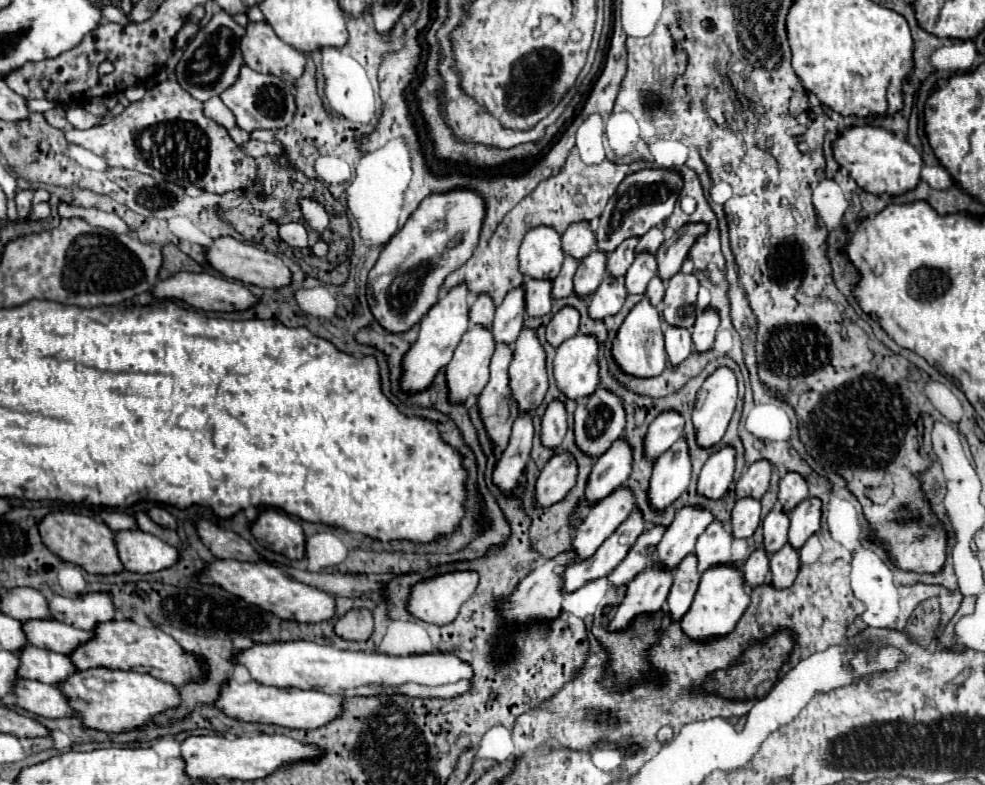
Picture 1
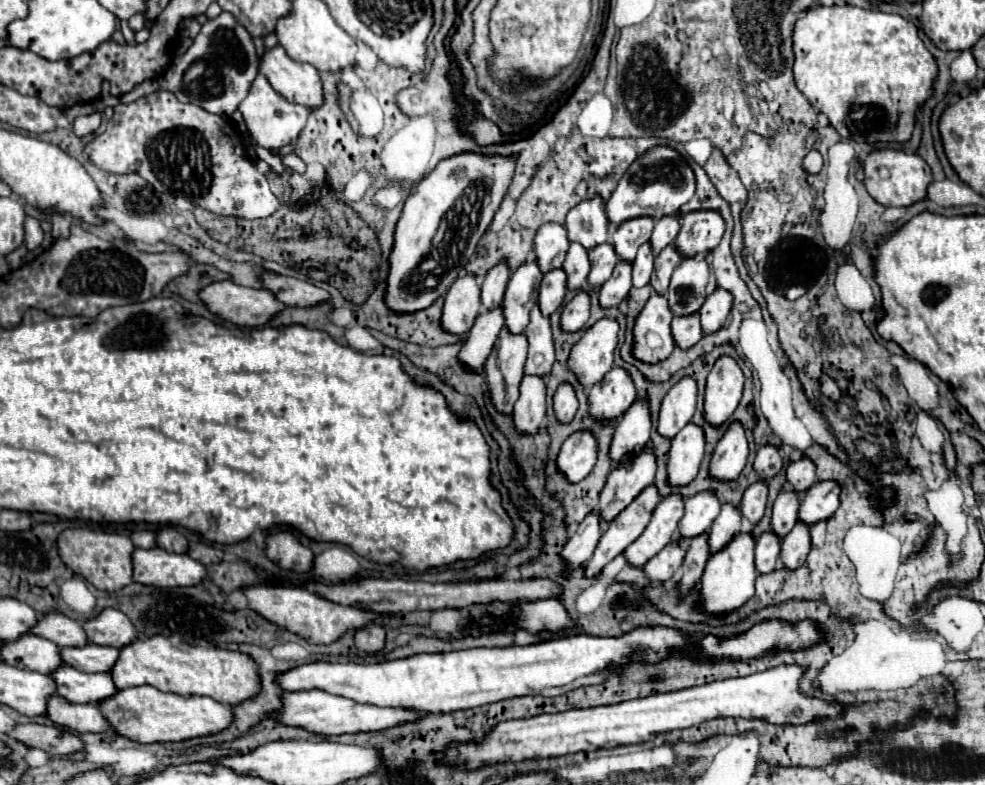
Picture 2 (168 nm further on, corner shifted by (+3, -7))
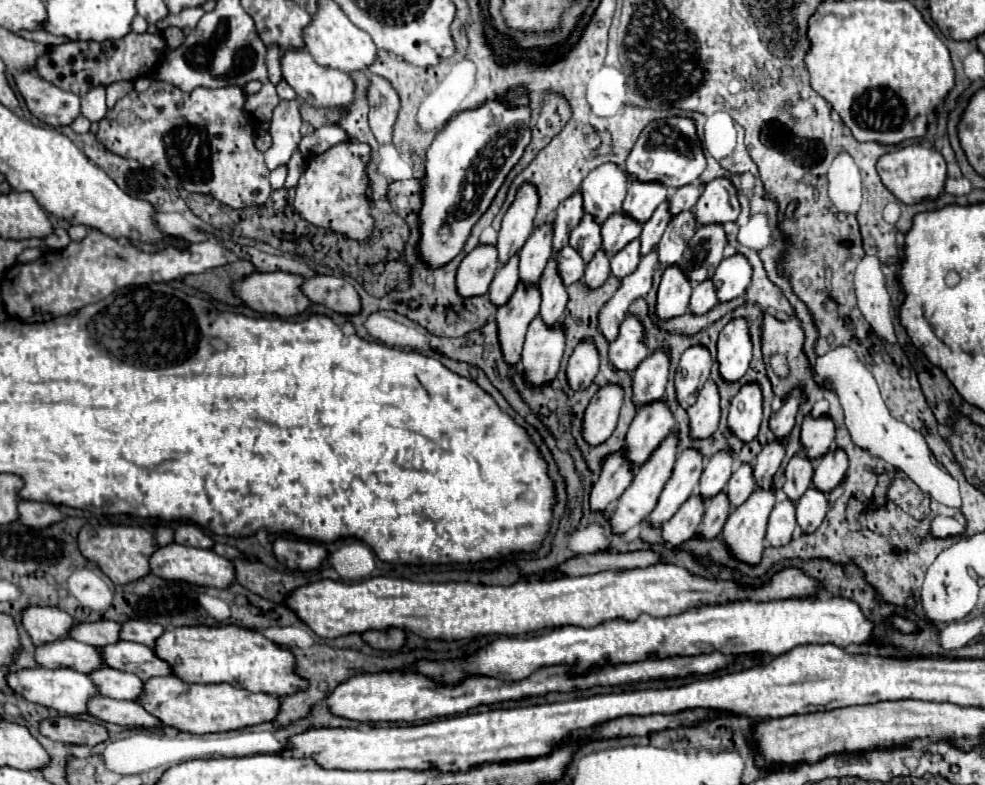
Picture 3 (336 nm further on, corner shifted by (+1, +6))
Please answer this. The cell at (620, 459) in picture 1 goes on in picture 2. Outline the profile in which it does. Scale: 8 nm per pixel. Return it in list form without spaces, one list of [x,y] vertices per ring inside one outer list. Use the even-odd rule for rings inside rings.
[[[636,399],[616,425],[616,433],[610,445],[612,461],[620,463],[624,461],[624,457],[640,453],[650,441],[650,429],[652,429],[652,415],[648,401]]]

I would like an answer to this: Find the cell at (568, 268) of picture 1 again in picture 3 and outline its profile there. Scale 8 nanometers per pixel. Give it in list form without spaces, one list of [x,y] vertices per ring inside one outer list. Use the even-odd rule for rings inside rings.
[[[584,216],[582,222],[570,232],[570,246],[584,258],[584,262],[594,258],[600,244],[600,226],[594,224],[592,216]]]

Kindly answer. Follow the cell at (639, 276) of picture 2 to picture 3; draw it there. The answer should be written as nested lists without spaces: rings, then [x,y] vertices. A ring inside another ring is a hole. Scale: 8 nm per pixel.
[[[662,202],[656,208],[656,212],[652,214],[652,218],[642,228],[642,234],[640,234],[640,242],[642,242],[640,256],[646,256],[646,254],[650,254],[656,248],[656,244],[662,238],[662,234],[664,234],[664,230],[666,230],[666,226],[668,226],[670,220],[672,220],[672,216],[668,214],[666,202]]]

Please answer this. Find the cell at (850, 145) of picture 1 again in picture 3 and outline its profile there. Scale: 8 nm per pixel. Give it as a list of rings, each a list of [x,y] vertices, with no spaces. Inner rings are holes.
[[[922,144],[902,146],[896,152],[888,152],[880,156],[876,170],[880,174],[882,184],[904,204],[916,204],[924,198],[938,198],[944,190],[946,162],[938,150],[922,146]]]

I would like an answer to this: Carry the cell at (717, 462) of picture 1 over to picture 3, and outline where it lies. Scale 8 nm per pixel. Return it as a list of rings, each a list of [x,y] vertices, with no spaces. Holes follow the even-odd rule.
[[[746,384],[734,396],[728,412],[728,430],[742,442],[756,438],[762,420],[762,392],[758,384]]]

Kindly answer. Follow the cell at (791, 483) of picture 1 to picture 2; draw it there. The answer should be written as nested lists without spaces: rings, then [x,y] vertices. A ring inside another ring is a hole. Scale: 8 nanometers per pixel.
[[[810,457],[798,459],[788,463],[786,467],[786,477],[788,477],[788,485],[796,491],[804,491],[808,487],[812,487],[818,479],[816,479],[816,465]]]

